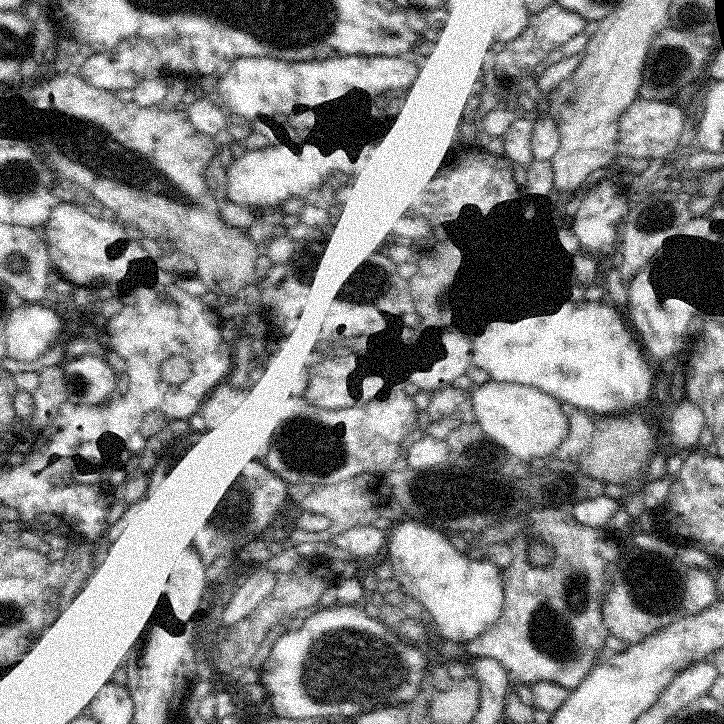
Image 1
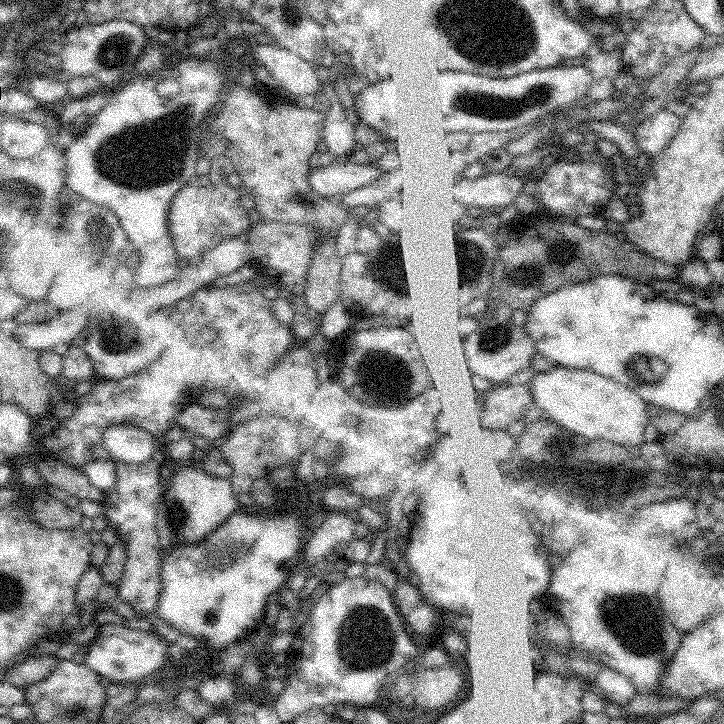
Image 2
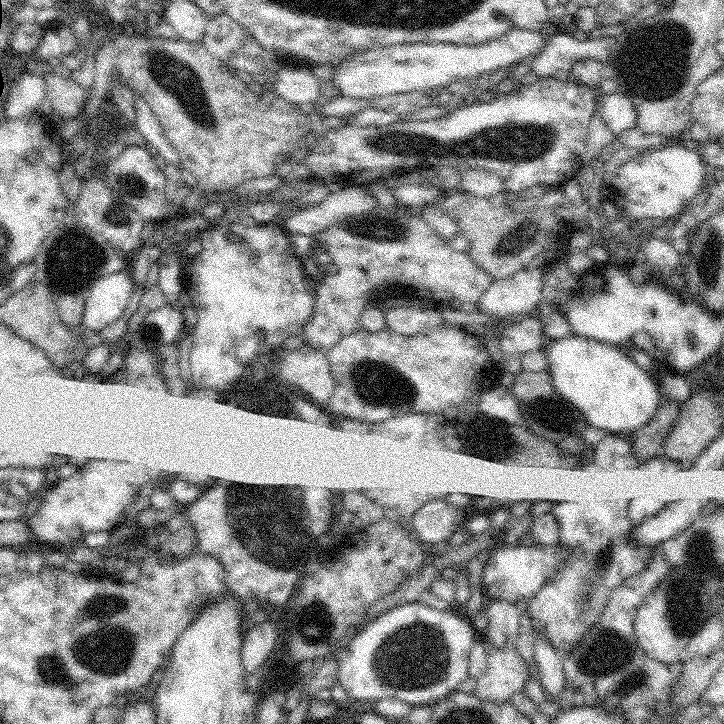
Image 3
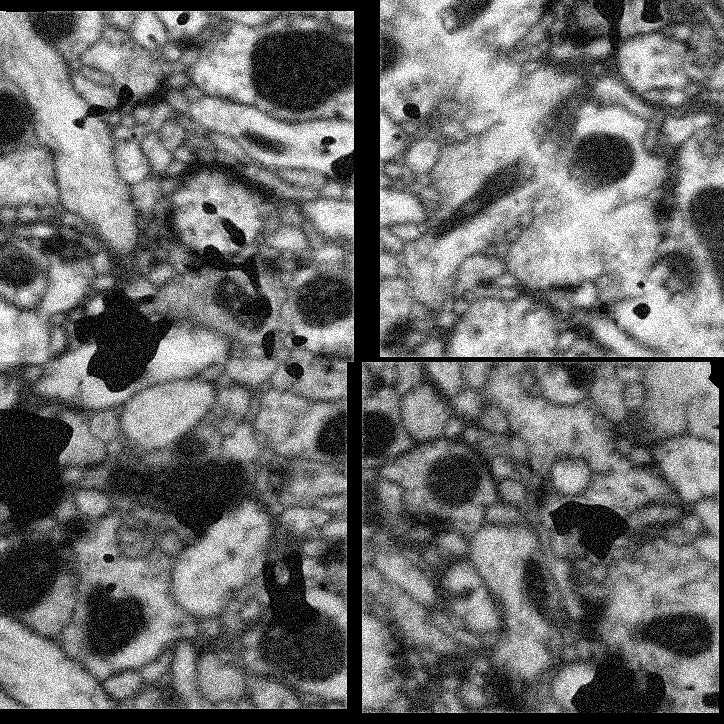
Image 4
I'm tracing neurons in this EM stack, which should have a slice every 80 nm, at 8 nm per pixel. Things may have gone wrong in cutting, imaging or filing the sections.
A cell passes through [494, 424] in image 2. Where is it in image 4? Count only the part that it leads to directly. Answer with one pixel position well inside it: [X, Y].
[235, 398]

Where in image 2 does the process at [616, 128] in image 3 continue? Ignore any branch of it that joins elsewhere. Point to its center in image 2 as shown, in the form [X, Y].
[652, 136]

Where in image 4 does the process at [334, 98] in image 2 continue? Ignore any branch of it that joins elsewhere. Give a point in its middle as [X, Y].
[422, 157]

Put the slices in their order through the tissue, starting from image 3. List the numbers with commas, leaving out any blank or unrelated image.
3, 1, 4, 2

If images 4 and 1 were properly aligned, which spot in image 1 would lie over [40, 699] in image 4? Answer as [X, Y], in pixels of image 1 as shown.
[632, 705]

